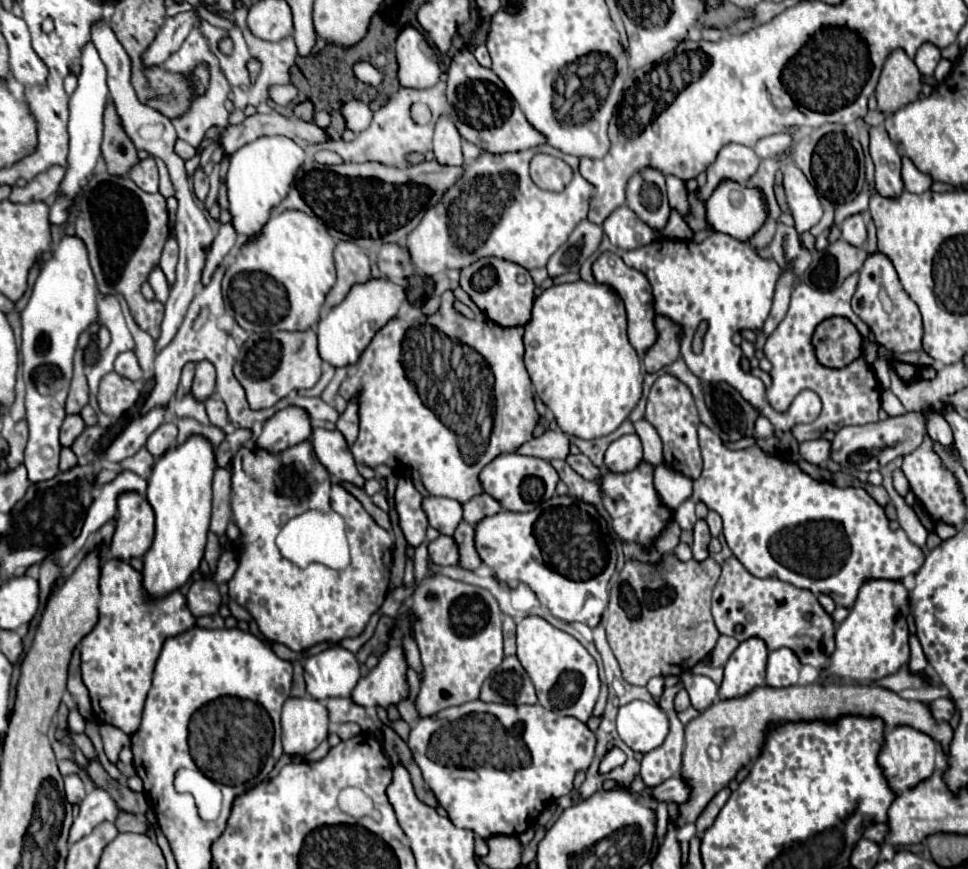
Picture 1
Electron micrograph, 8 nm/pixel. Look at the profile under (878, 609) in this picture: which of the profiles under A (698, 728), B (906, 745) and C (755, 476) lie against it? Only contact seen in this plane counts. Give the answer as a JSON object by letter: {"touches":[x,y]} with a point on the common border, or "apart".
{"A":{"touches":[847,680]},"B":"apart","C":{"touches":[872,578]}}

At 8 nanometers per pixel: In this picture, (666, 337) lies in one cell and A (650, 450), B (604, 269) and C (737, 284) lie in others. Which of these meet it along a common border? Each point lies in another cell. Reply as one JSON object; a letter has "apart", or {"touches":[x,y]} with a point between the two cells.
{"A":"apart","B":{"touches":[655,338]},"C":{"touches":[678,324]}}

